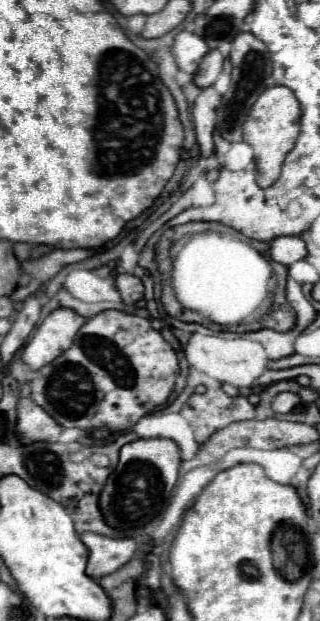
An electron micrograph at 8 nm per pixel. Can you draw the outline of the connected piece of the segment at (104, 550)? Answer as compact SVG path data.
M84 532L80 538L90 550L86 572L96 580L122 568L136 552L136 540L132 538L108 538L94 532Z

